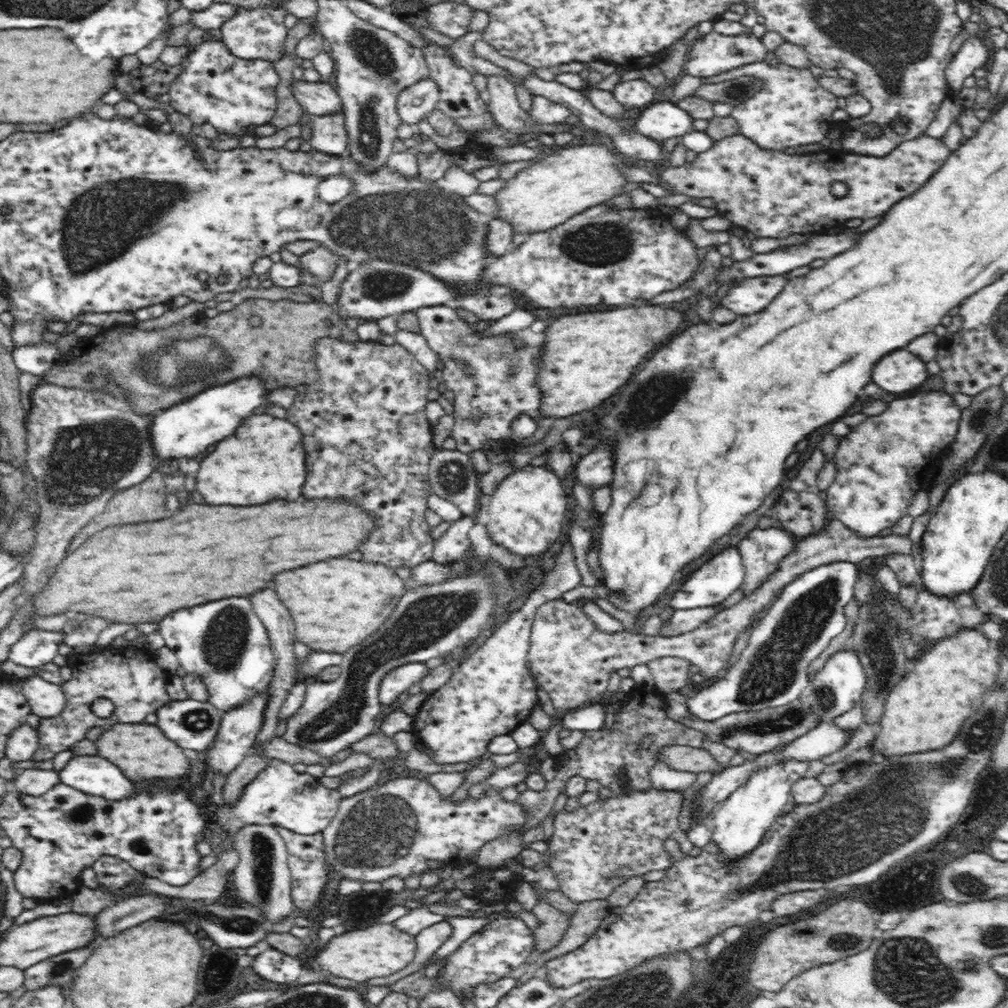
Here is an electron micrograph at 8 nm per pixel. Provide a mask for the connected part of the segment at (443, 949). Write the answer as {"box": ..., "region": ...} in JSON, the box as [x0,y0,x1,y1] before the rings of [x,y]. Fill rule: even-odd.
{"box":[425,912,513,967],"region":[[[504,912],[493,913],[488,916],[483,915],[483,917],[450,917],[444,919],[453,926],[453,934],[438,948],[438,951],[429,959],[429,962],[425,966],[427,967],[438,960],[446,959],[466,942],[468,938],[471,938],[476,932],[479,932],[485,924],[504,915],[513,916],[513,913]]]}

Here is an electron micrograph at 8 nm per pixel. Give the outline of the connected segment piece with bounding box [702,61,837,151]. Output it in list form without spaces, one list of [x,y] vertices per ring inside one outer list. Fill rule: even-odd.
[[[756,61],[732,68],[728,72],[702,78],[704,83],[719,83],[741,76],[756,76],[764,81],[764,88],[748,100],[737,103],[731,116],[740,127],[740,133],[751,138],[766,150],[792,151],[796,146],[819,143],[835,128],[832,115],[837,110],[837,96],[826,90],[810,69],[794,68],[780,62],[776,67],[765,61]]]

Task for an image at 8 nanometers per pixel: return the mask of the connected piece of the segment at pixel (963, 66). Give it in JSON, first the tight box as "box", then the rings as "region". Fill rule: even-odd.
{"box":[944,37,993,93],"region":[[[976,37],[968,38],[952,58],[948,68],[944,70],[950,90],[958,93],[963,87],[963,80],[974,74],[974,70],[986,69],[993,56],[992,52],[985,40]]]}

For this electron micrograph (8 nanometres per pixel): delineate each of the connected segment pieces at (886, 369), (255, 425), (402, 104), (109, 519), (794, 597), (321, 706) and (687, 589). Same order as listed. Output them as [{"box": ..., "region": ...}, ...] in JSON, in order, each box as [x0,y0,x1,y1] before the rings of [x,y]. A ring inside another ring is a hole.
[{"box":[872,350,928,392],"region":[[[896,350],[884,356],[872,374],[872,380],[886,392],[906,392],[922,386],[928,378],[926,364],[906,350]]]},{"box":[196,413,308,506],"region":[[[268,413],[250,416],[248,422],[242,422],[234,436],[218,442],[216,448],[200,462],[196,490],[204,496],[206,504],[214,506],[254,506],[280,498],[296,500],[302,496],[302,486],[308,472],[302,440],[302,432],[288,420]]]},{"box":[396,76,439,127],"region":[[[429,76],[400,91],[396,107],[402,123],[417,127],[421,120],[426,119],[438,108],[439,92],[438,84]]]},{"box":[68,472,168,552],"region":[[[160,472],[153,473],[147,480],[144,480],[140,485],[123,489],[115,494],[108,501],[104,516],[98,516],[92,520],[87,526],[84,526],[75,536],[76,540],[70,541],[68,552],[74,552],[76,546],[80,546],[82,542],[86,542],[92,534],[96,534],[98,530],[104,530],[108,526],[124,526],[124,524],[134,524],[134,522],[154,522],[154,520],[162,520],[166,518],[166,506],[164,500],[168,496],[167,488],[165,487],[164,476]]]},{"box":[686,562,859,722],"region":[[[832,562],[804,572],[781,590],[781,594],[761,614],[760,624],[752,631],[747,646],[738,660],[726,670],[726,675],[708,688],[686,699],[694,718],[712,722],[733,712],[750,712],[764,708],[778,708],[805,697],[811,688],[808,666],[826,650],[830,640],[838,636],[846,626],[844,606],[855,596],[856,578],[859,569],[856,563]]]},{"box":[281,572,496,757],"region":[[[478,572],[474,576],[467,575],[464,578],[455,576],[454,580],[446,579],[442,584],[432,584],[432,586],[418,584],[416,588],[408,588],[408,592],[405,592],[389,620],[384,622],[382,630],[376,632],[372,638],[368,638],[368,642],[348,650],[348,654],[342,654],[342,670],[337,679],[332,682],[310,681],[306,686],[302,706],[298,708],[296,714],[287,718],[288,729],[281,738],[326,757],[332,757],[340,750],[363,741],[365,737],[376,732],[379,719],[387,710],[380,703],[379,694],[383,679],[391,670],[408,663],[424,663],[432,658],[448,656],[452,650],[470,646],[476,638],[482,636],[486,628],[490,628],[494,610],[496,610],[496,596],[492,592],[492,578],[484,572]]]},{"box":[669,547,745,610],"region":[[[736,547],[724,548],[710,560],[695,570],[674,594],[669,606],[672,610],[688,610],[718,605],[724,602],[735,590],[739,590],[745,577],[745,566]]]}]

